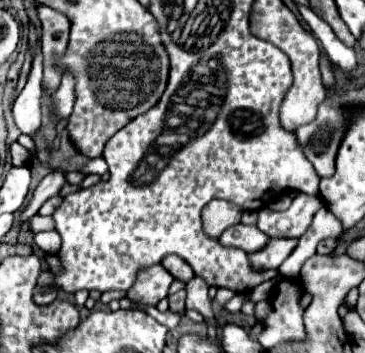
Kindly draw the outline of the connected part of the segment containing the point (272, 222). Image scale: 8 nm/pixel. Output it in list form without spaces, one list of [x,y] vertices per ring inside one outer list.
[[[299,193],[291,207],[285,211],[259,211],[257,227],[269,237],[301,237],[313,221],[313,215],[321,209],[319,197]]]

